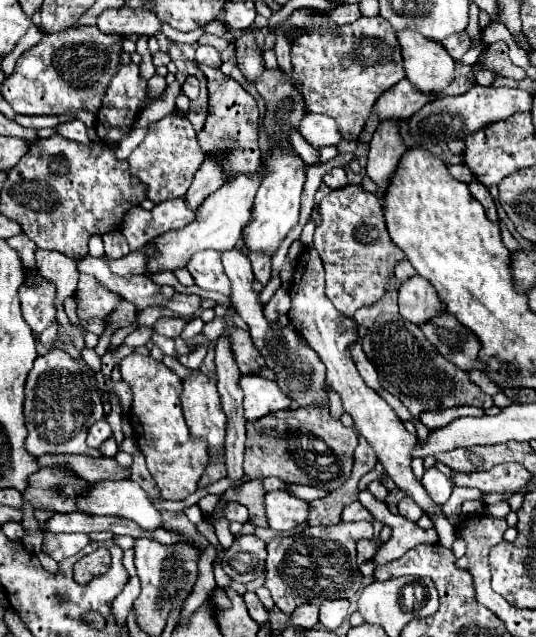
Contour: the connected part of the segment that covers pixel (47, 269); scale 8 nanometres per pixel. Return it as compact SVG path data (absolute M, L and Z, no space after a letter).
M35 250L35 260L37 260L37 268L39 274L43 278L47 278L49 282L53 282L56 288L57 297L55 299L55 306L57 308L56 319L59 325L64 328L68 334L73 338L74 346L79 350L85 349L83 335L77 329L70 325L69 318L65 313L63 303L69 296L75 294L77 290L77 280L79 280L79 270L75 260L71 260L69 256L51 252L51 250Z

